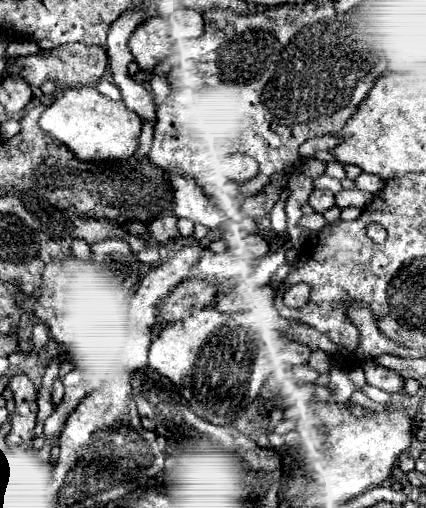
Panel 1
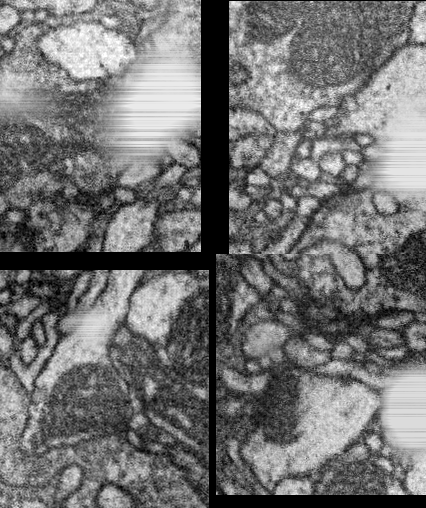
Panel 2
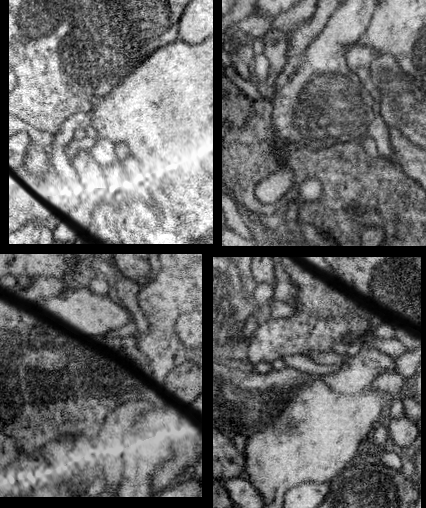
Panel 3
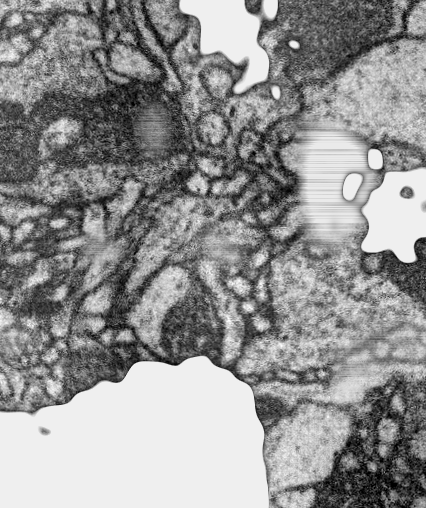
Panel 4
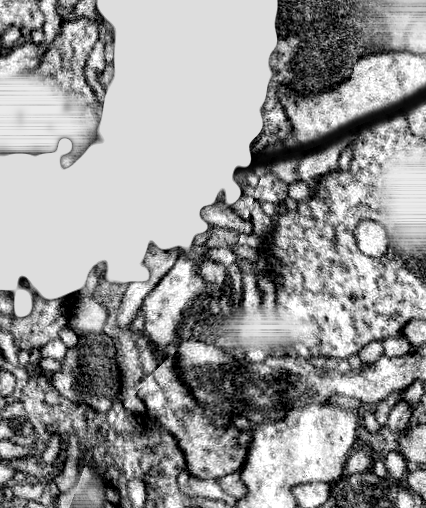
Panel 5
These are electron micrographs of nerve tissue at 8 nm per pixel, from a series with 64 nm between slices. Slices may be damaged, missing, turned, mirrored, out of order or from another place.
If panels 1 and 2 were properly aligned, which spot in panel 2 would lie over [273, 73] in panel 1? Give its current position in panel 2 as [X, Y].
[296, 37]

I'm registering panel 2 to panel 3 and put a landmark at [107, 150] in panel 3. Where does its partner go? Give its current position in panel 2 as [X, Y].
[344, 141]

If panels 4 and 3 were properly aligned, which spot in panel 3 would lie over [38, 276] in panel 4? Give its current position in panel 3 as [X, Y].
[280, 0]

